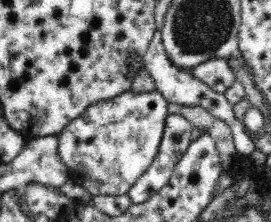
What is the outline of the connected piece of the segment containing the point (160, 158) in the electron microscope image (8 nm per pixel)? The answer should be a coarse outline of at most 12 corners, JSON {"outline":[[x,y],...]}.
{"outline":[[171,113],[155,160],[126,194],[144,203],[168,183],[197,136]]}

